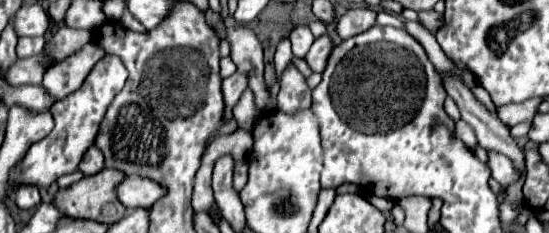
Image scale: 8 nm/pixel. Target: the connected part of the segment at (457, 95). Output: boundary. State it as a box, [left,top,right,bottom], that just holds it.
[443,76,525,174]

